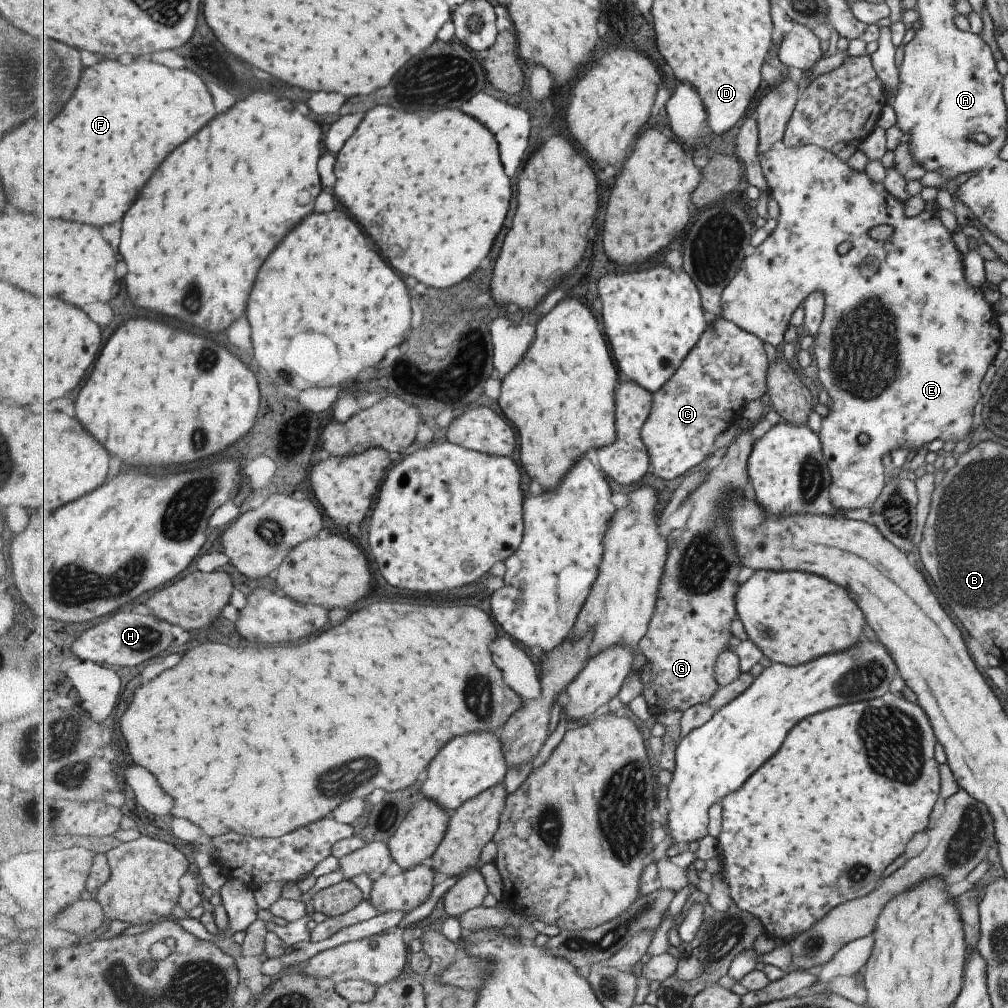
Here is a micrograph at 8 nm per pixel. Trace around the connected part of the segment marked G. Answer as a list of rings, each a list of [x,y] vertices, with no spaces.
[[[751,429],[736,436],[726,455],[716,467],[708,471],[705,480],[694,489],[688,497],[692,503],[692,510],[688,514],[684,529],[674,529],[669,539],[679,538],[678,545],[668,548],[664,577],[661,581],[660,593],[656,602],[656,609],[650,622],[648,633],[641,639],[640,652],[645,655],[646,663],[639,671],[643,684],[643,696],[647,702],[649,713],[659,716],[669,711],[689,710],[695,704],[708,703],[720,689],[716,679],[716,664],[718,658],[725,651],[729,651],[731,642],[731,622],[739,619],[736,596],[740,592],[739,572],[741,564],[737,543],[730,531],[730,498],[732,493],[743,493],[749,486],[748,460],[754,449],[755,440]]]

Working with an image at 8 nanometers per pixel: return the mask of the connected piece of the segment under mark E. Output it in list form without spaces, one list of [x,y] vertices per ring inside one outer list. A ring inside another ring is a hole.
[[[784,141],[778,142],[775,148],[763,155],[762,169],[768,180],[769,195],[774,198],[780,208],[780,214],[776,219],[778,225],[770,236],[761,243],[756,251],[746,258],[745,266],[724,290],[722,316],[728,321],[737,323],[743,330],[757,335],[763,342],[780,347],[784,344],[784,336],[787,332],[789,320],[795,314],[795,310],[802,306],[805,297],[813,291],[819,291],[824,296],[824,309],[822,319],[814,336],[815,366],[817,366],[817,378],[824,390],[829,395],[830,402],[827,405],[828,413],[821,419],[821,426],[817,433],[822,450],[822,455],[830,474],[828,484],[828,497],[831,506],[839,513],[854,511],[869,507],[881,492],[885,483],[885,471],[881,466],[881,456],[897,448],[919,449],[923,444],[931,440],[954,440],[955,443],[965,438],[965,434],[971,428],[971,416],[973,406],[980,400],[979,382],[988,365],[992,364],[993,357],[1000,348],[999,327],[994,316],[991,304],[983,300],[981,286],[970,288],[964,280],[959,254],[951,241],[951,235],[941,225],[936,214],[921,211],[917,216],[909,217],[903,213],[903,202],[891,196],[881,184],[873,184],[865,173],[850,169],[846,162],[842,162],[831,151],[823,150],[815,145],[801,145],[799,147],[787,146]],[[879,224],[889,224],[892,228],[891,236],[886,240],[875,240],[867,236],[867,230]],[[839,244],[849,244],[845,254],[837,252]],[[859,436],[865,444],[859,445]]]

